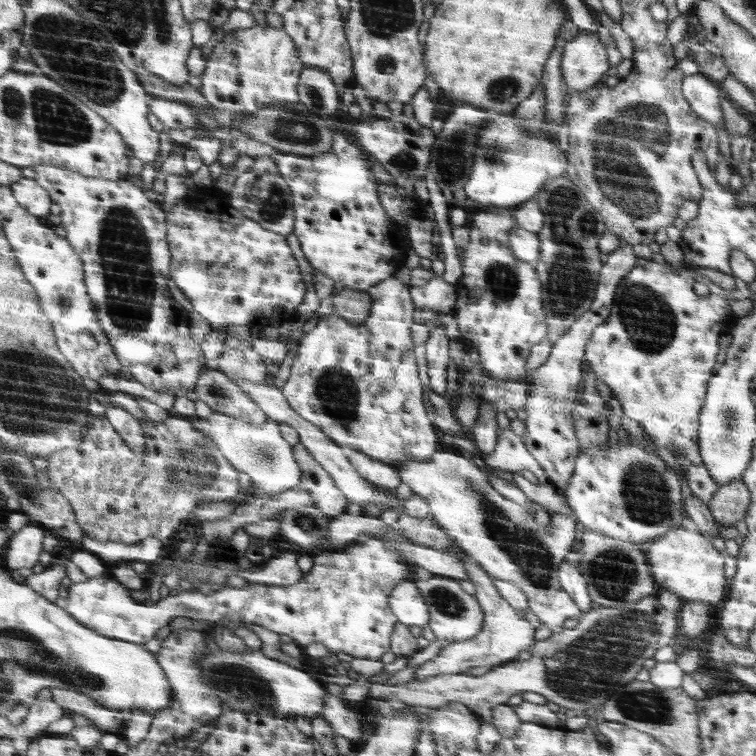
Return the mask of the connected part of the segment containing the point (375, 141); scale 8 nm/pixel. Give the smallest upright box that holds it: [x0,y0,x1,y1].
[354,114,435,184]

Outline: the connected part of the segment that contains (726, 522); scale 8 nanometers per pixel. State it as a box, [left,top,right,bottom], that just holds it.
[708,479,751,527]

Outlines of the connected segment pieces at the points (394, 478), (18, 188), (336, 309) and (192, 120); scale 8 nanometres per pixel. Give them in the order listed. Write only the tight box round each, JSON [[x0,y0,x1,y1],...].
[[349,450,401,490],[11,177,54,218],[333,290,371,323],[151,98,201,130]]

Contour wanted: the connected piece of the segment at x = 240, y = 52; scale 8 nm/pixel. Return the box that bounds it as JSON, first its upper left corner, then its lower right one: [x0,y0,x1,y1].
[200,24,303,128]

